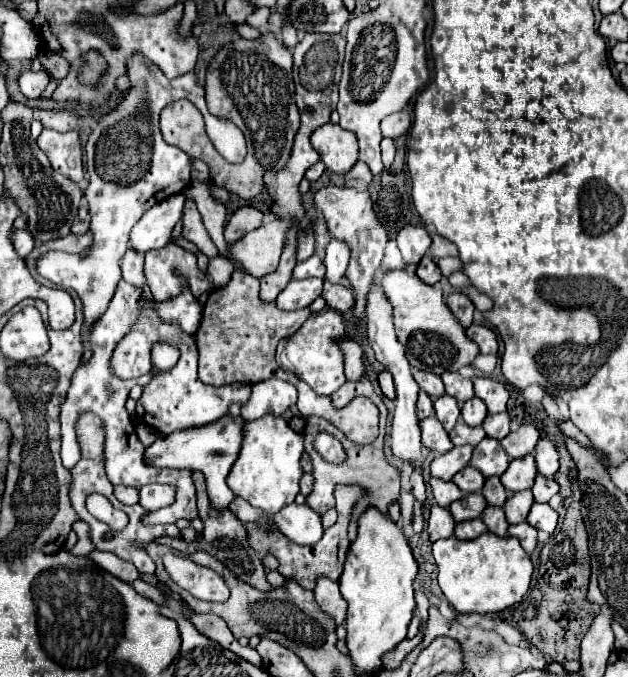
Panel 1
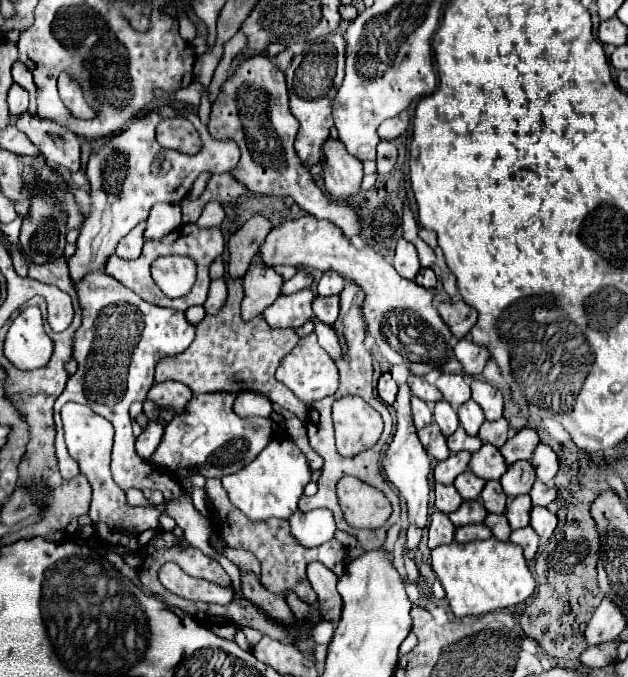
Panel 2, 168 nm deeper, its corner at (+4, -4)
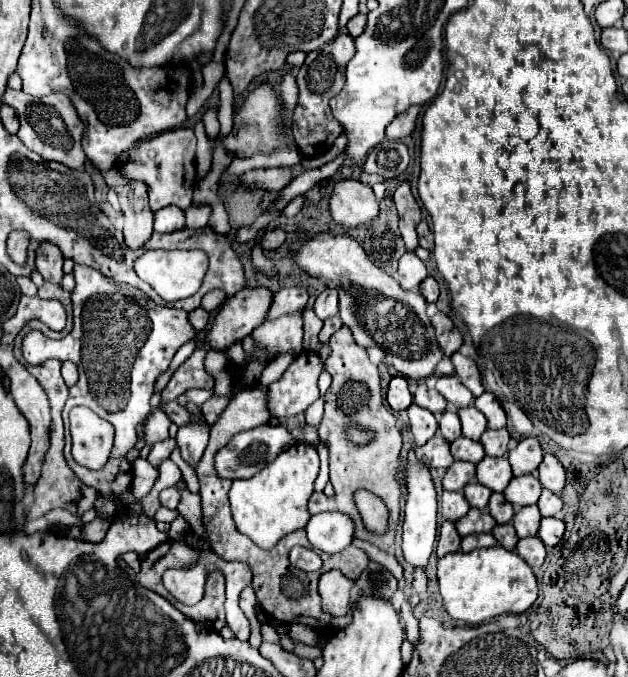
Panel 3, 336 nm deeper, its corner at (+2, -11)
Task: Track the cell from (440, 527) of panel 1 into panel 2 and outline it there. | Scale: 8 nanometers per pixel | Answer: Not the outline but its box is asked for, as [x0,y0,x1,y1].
[429,511,455,549]

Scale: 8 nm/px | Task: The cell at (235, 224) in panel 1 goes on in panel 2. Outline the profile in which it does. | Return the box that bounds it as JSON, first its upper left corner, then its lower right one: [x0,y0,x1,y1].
[227,215,271,277]

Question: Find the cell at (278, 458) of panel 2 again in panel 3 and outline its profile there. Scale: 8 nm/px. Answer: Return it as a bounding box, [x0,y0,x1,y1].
[229,442,319,548]

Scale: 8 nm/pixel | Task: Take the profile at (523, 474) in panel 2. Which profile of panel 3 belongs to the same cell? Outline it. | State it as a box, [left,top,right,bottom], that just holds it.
[505,474,543,506]

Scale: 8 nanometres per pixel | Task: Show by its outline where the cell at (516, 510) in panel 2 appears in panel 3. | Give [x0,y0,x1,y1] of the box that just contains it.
[511,506,541,538]

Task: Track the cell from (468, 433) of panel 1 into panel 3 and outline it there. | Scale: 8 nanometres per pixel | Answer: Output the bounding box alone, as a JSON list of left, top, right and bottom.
[451,436,485,464]

